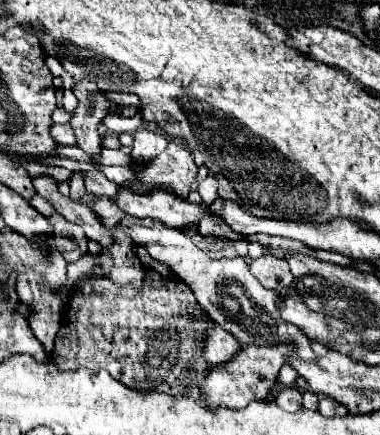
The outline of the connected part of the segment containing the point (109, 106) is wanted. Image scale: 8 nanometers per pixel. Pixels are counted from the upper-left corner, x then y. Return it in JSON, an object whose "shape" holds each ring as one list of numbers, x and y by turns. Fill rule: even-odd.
{"shape":[[83,80,81,84,75,84,73,94,79,98,79,106,75,108,73,118,71,118,71,128,73,128,73,132,75,132,77,146,87,152,89,162,91,162,95,168,101,168,101,164,99,164,101,142,99,142,97,126,99,126,101,120,103,120,107,114,111,114,113,110,119,110,121,116,135,116,137,110,107,100,107,98,101,96,101,92,99,92,91,82,87,82,87,80]]}

